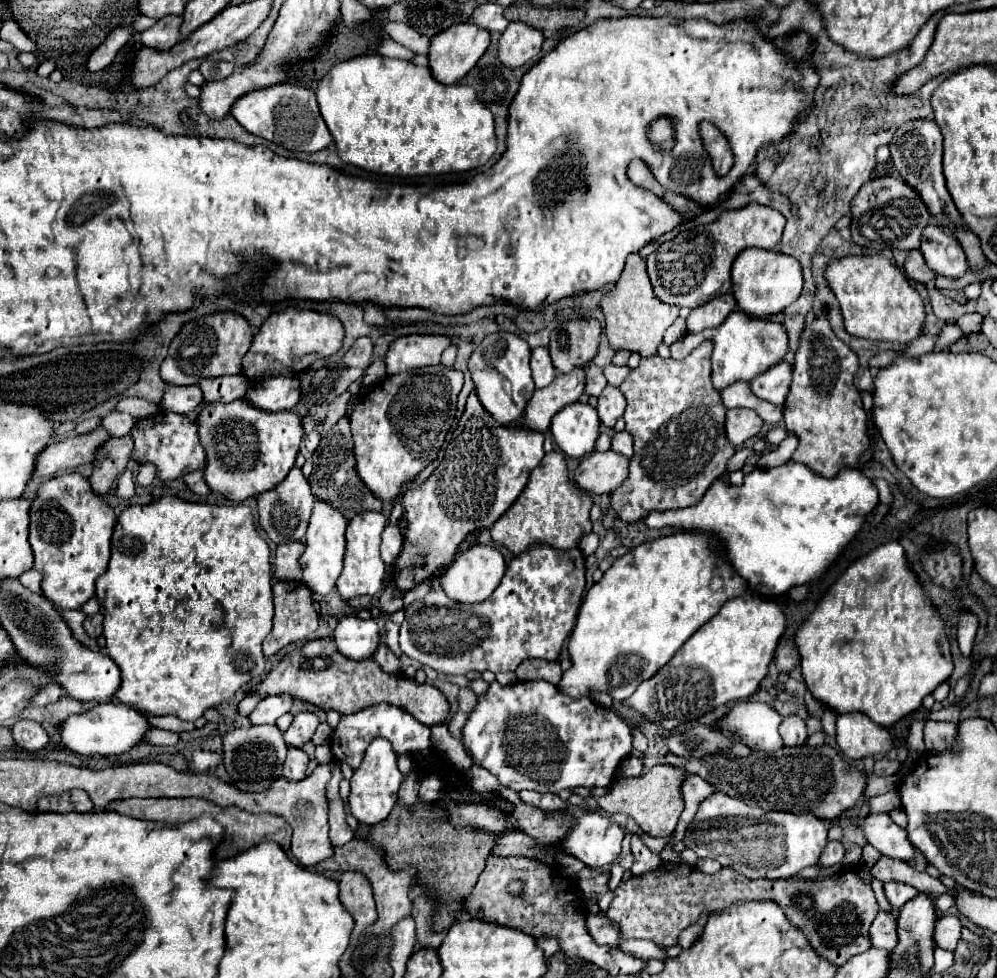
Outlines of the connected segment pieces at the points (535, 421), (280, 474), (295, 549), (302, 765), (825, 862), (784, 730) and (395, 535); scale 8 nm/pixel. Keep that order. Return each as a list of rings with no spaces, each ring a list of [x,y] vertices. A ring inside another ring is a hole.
[[[575,368],[569,374],[559,374],[549,386],[535,390],[531,400],[527,402],[527,408],[521,418],[521,426],[545,432],[549,428],[551,418],[565,408],[567,404],[573,404],[583,394],[585,386],[585,370]]]
[[[241,398],[233,404],[203,404],[199,412],[199,438],[207,452],[205,480],[209,488],[233,502],[243,502],[285,480],[295,464],[303,426],[295,412],[263,412],[247,406]]]
[[[289,542],[277,546],[275,552],[275,580],[287,580],[295,582],[301,578],[299,570],[299,556],[303,554],[305,544],[303,542]]]
[[[289,748],[287,752],[287,760],[283,764],[283,776],[291,782],[297,782],[297,780],[303,780],[305,778],[305,770],[307,770],[307,764],[309,764],[309,758],[303,750],[299,748]]]
[[[829,842],[827,848],[823,850],[817,866],[819,868],[831,868],[831,866],[839,866],[843,862],[843,856],[845,856],[845,848],[843,844],[839,842]]]
[[[787,716],[787,718],[783,718],[783,724],[779,726],[779,732],[781,732],[783,744],[789,746],[789,748],[801,746],[807,740],[805,722],[799,716]]]
[[[389,524],[383,530],[383,542],[381,542],[381,558],[387,566],[393,566],[397,556],[401,554],[401,544],[403,544],[403,534],[399,526]]]

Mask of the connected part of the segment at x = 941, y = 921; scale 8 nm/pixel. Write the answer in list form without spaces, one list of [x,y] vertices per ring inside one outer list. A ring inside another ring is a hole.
[[[953,914],[937,916],[933,928],[933,942],[943,950],[955,950],[957,942],[961,940],[961,920]]]

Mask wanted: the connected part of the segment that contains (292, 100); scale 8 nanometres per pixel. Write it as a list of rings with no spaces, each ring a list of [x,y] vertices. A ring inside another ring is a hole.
[[[275,84],[263,90],[245,94],[235,102],[231,116],[251,134],[261,136],[269,142],[283,144],[287,150],[295,152],[319,152],[333,144],[333,136],[321,118],[315,92],[299,84]]]

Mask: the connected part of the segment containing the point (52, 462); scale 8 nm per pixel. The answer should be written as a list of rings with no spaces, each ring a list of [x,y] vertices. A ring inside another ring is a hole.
[[[97,428],[89,434],[67,436],[63,440],[49,440],[41,450],[39,458],[35,458],[35,474],[33,480],[55,476],[61,470],[71,470],[75,466],[87,464],[93,460],[101,442],[105,442],[109,434],[103,428]]]

